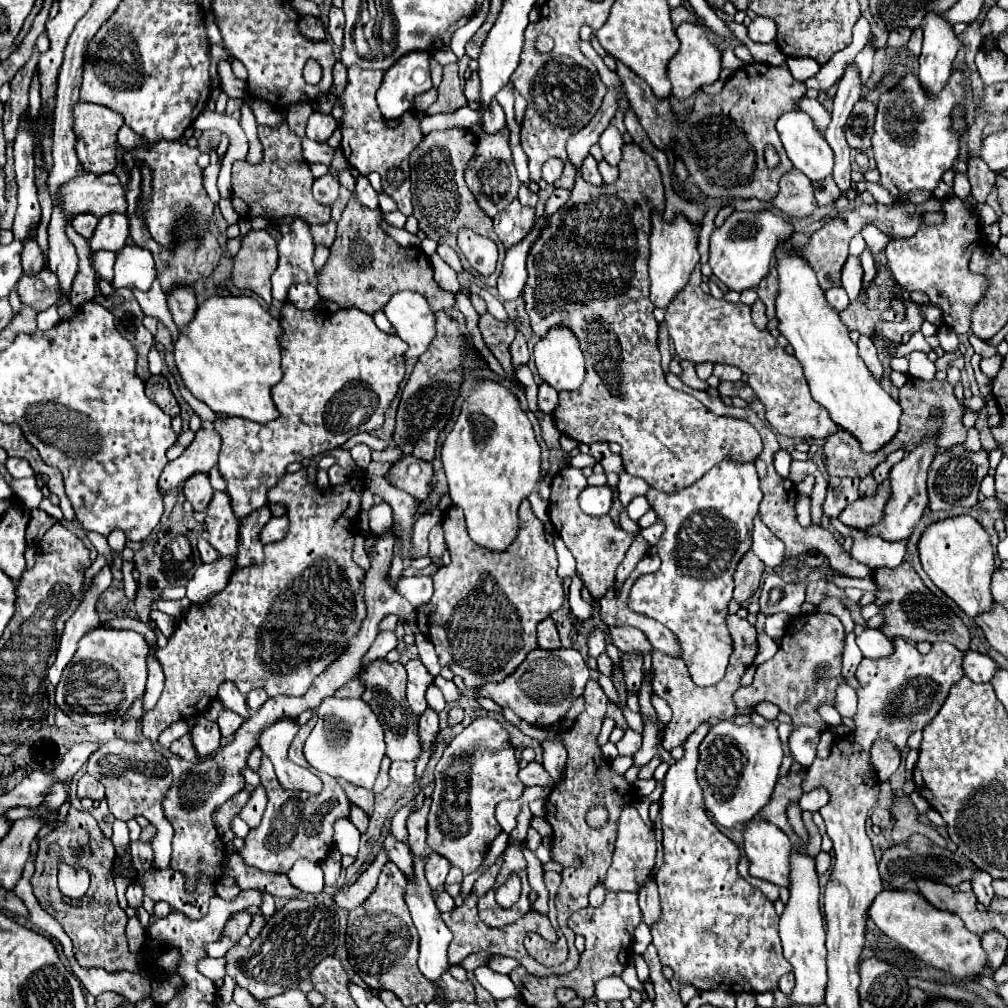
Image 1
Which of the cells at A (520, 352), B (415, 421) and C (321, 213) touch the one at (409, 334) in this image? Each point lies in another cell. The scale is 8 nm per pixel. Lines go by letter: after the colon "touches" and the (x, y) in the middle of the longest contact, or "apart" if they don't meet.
A: apart
B: touches (433, 335)
C: apart

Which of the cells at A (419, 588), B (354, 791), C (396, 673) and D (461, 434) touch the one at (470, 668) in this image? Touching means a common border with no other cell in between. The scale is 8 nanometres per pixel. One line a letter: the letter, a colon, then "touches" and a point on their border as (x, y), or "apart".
A: touches (431, 597)
B: apart
C: apart
D: touches (487, 547)

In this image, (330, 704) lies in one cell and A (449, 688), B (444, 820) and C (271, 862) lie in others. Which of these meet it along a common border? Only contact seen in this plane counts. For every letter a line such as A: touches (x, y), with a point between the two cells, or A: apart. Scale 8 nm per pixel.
A: apart
B: apart
C: touches (326, 774)

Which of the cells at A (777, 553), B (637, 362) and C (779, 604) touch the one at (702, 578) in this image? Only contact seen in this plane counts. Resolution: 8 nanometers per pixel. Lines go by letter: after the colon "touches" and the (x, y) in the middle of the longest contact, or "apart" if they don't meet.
A: touches (752, 531)
B: touches (703, 475)
C: apart

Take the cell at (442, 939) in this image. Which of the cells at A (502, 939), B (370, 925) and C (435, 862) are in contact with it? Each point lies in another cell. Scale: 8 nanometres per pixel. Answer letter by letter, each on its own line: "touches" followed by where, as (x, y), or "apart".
A: touches (450, 940)
B: touches (417, 938)
C: touches (425, 875)

